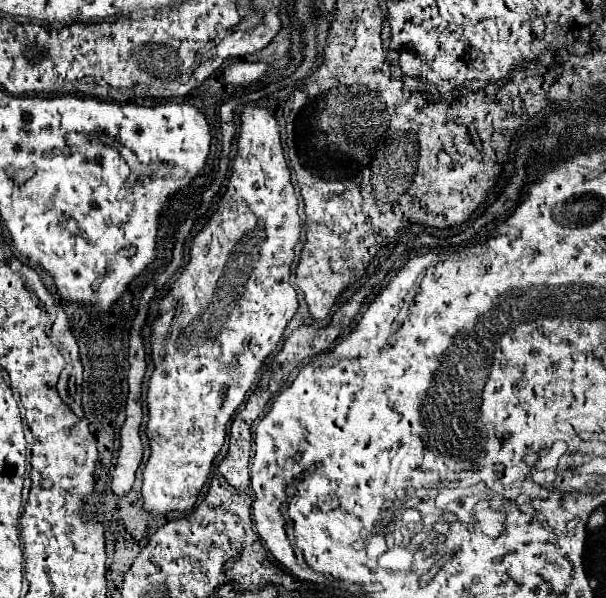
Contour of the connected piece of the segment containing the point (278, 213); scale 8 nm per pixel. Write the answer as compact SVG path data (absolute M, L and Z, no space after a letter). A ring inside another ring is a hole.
M245 107L241 113L241 133L239 133L239 143L237 143L237 157L233 163L233 175L229 179L227 185L227 193L223 195L219 209L213 213L213 217L207 221L207 225L199 231L199 237L193 239L191 245L191 259L187 263L187 267L183 269L183 273L179 275L179 279L173 283L171 291L165 295L165 299L161 299L159 303L159 319L153 323L153 363L155 363L155 371L151 375L149 381L149 389L147 389L147 407L149 407L149 423L147 423L147 437L151 443L151 457L145 465L143 471L143 507L149 513L155 515L165 515L169 511L191 511L195 501L197 501L197 493L201 491L201 487L205 485L209 471L211 471L211 463L215 459L215 455L221 451L223 443L225 443L225 427L231 421L233 413L239 409L239 405L245 399L245 393L251 389L257 371L261 369L263 361L267 359L267 355L271 351L275 351L285 325L289 323L289 319L295 315L297 311L297 293L295 289L289 285L289 265L293 261L293 249L299 241L299 233L301 233L301 219L297 215L297 197L295 197L295 189L291 185L291 173L289 173L289 165L285 161L283 155L283 147L281 147L281 139L279 139L279 127L275 117L263 109L263 107Z

